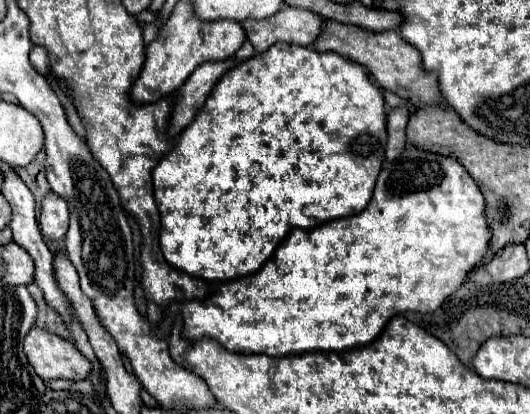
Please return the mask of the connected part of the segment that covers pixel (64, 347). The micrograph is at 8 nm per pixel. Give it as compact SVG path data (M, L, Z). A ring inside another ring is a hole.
M32 328L24 340L24 352L42 380L64 378L78 382L90 378L92 362L72 342L46 330Z

